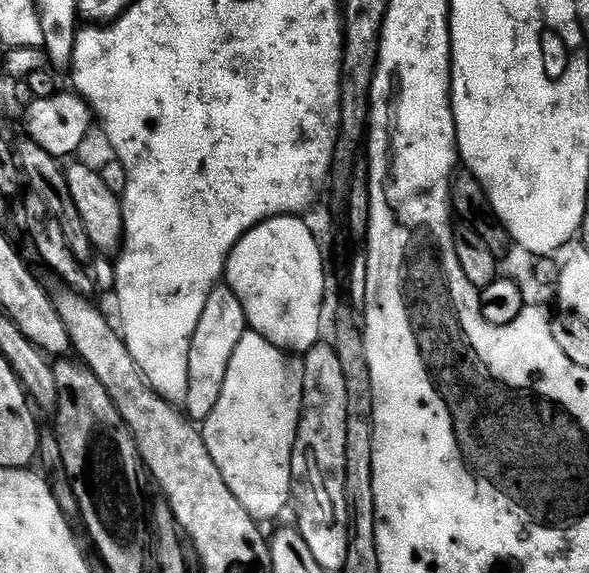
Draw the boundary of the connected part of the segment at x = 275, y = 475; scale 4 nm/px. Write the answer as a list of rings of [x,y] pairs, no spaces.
[[[249,331],[245,333],[232,356],[230,367],[228,368],[228,375],[224,378],[224,386],[222,387],[220,398],[214,407],[214,411],[210,411],[208,418],[202,422],[204,442],[206,443],[207,450],[210,451],[210,457],[214,459],[216,465],[220,466],[222,477],[226,479],[226,485],[230,487],[230,491],[234,491],[234,497],[242,503],[242,507],[246,507],[248,514],[258,523],[265,523],[264,521],[270,520],[271,517],[278,516],[279,513],[287,507],[288,501],[290,505],[290,502],[294,497],[294,469],[292,466],[294,458],[292,459],[292,452],[294,452],[295,449],[298,449],[300,422],[304,416],[304,410],[306,408],[306,377],[304,381],[304,373],[306,374],[306,366],[303,360],[297,359],[291,353],[284,352],[283,349],[274,347],[274,343],[270,343],[262,335]]]

